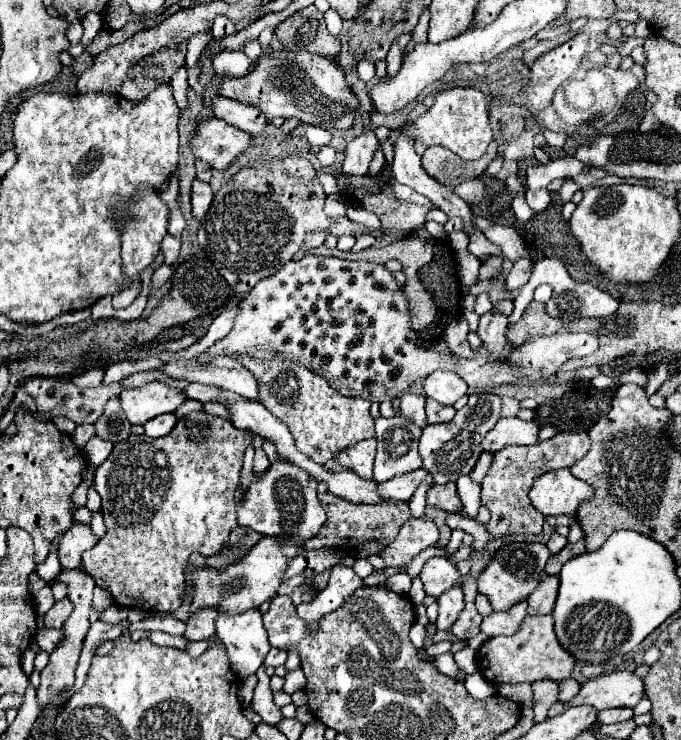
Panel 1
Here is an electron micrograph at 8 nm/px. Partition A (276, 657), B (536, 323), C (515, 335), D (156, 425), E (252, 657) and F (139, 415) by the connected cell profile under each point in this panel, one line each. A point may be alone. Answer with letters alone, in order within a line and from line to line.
A
B C
D
E
F

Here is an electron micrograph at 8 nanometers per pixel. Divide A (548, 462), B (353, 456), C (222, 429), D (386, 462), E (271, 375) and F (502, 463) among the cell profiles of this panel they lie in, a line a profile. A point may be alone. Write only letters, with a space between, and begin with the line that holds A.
A F
B
C
D
E

